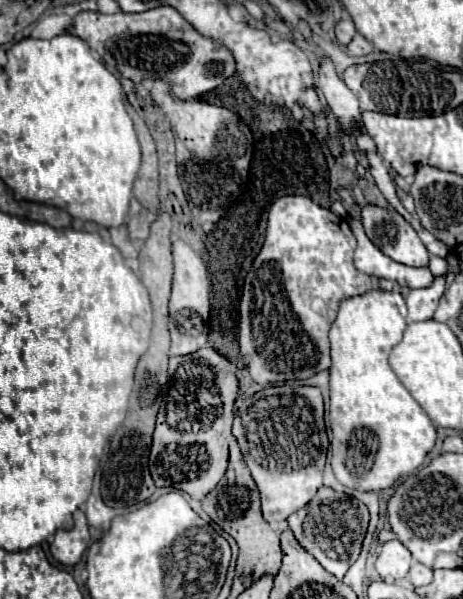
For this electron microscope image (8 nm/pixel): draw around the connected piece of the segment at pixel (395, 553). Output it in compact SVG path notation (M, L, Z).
M390 540L382 544L380 556L376 560L376 570L382 578L390 576L394 580L400 580L408 574L410 566L412 566L412 556L400 540Z

